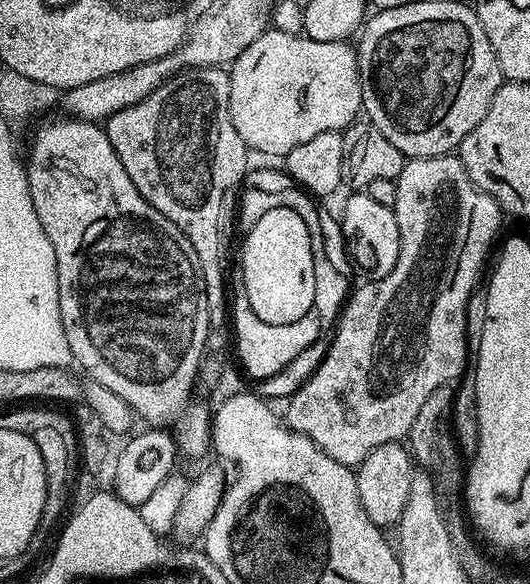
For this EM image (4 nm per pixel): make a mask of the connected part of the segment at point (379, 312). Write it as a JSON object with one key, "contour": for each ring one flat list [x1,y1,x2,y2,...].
{"contour":[[445,155,443,157,414,157,404,162,404,170,396,178,396,190,398,199,395,203,396,222,398,223,398,235,400,236,400,250,398,259,390,271,377,281,365,280,364,286,360,290,353,292,349,296,335,326,336,338,332,341,332,346,328,349,328,354,320,361,320,366,312,373,312,378,293,395,288,401,288,417,286,413,286,424,288,428,296,433,305,433,320,449,330,455,330,459,338,459,338,463,349,467,359,467,374,451,374,447,382,447,382,443,391,441,403,442,407,438,410,427,414,427,414,419,418,411,426,404,426,399,430,399,433,391,438,391,438,387,452,385,465,372,464,364,469,364,470,354,468,352,468,340,466,339,466,307,472,294,472,290,478,284,476,276,480,273,480,268,484,265,484,256,488,253,488,248,492,245,492,240,496,237,496,232,500,229,500,217,502,210,500,205,486,191,482,191,470,179,466,167,460,162,459,156]]}

